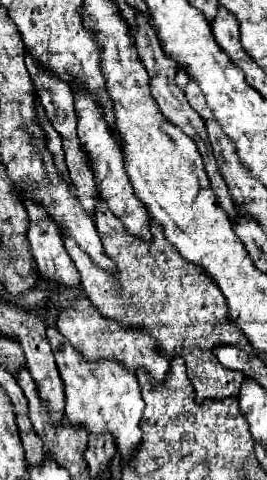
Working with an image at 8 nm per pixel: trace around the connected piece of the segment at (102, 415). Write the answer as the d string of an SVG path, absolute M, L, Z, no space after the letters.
M47 325L47 339L55 353L57 369L63 379L65 389L65 415L73 425L83 423L87 433L111 433L115 437L117 449L123 455L123 463L129 461L131 453L141 443L141 417L145 401L141 397L141 385L135 377L135 371L129 371L119 361L99 359L87 361L59 331L55 325Z

